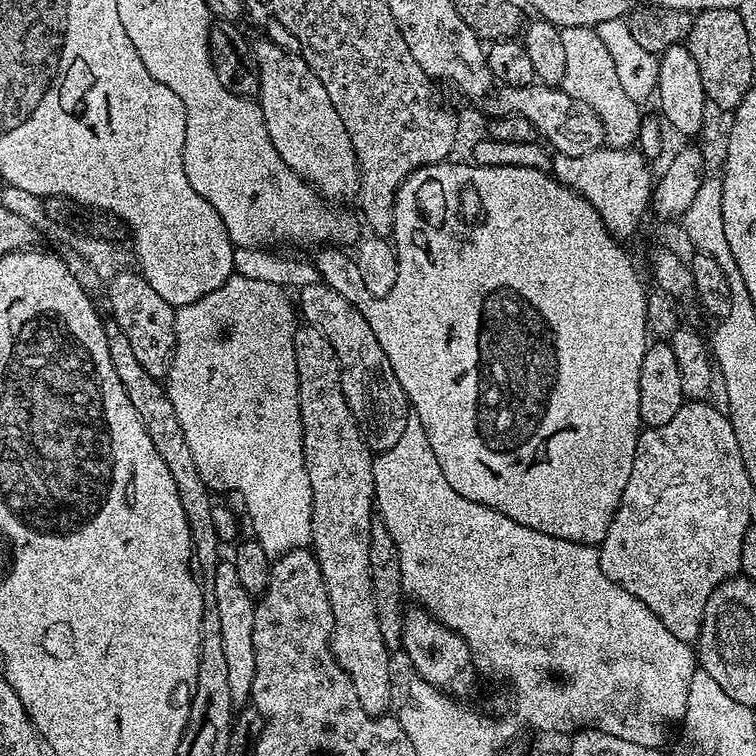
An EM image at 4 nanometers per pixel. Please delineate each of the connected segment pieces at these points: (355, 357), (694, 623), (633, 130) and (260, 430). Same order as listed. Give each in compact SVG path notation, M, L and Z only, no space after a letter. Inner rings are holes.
M326 283L299 289L298 296L299 315L307 323L321 328L326 338L330 338L334 354L338 354L342 394L346 394L346 402L354 414L364 441L373 453L390 450L397 445L398 438L402 438L402 430L406 430L410 405L408 396L394 374L394 366L390 366L390 358L386 358L386 350L378 346L378 338L374 338L374 330L370 330L370 322L362 318L362 314L346 298L342 298Z
M688 400L666 422L666 426L657 428L644 428L640 435L635 437L634 445L634 466L630 470L630 482L624 484L622 498L618 502L618 510L606 530L606 538L598 545L600 550L600 565L610 578L622 590L634 594L652 613L660 619L662 626L674 634L674 638L682 638L689 642L696 642L700 639L700 623L706 610L706 602L710 602L710 594L722 582L732 579L740 572L740 559L742 558L742 538L746 534L748 525L753 523L752 516L752 492L754 486L750 482L750 474L746 474L746 466L742 462L742 450L738 450L738 438L734 438L734 426L728 421L727 415L720 412L714 405L704 400Z
M591 27L562 28L562 47L566 54L566 74L563 90L570 98L578 98L578 102L586 102L604 127L604 138L607 147L627 148L637 144L638 151L649 162L654 162L664 148L664 140L660 136L664 129L663 119L657 114L648 114L640 122L641 105L634 102L622 91L618 82L618 74L614 71L614 62L602 43L602 38ZM638 135L638 143L634 143Z
M222 292L222 294L206 294L202 298L198 298L198 302L190 302L176 309L176 348L172 351L172 362L168 365L168 375L166 377L166 387L168 389L168 397L170 402L174 402L174 414L178 414L178 426L182 426L182 434L186 434L186 443L190 445L190 454L194 454L194 466L198 466L198 474L202 474L205 484L209 489L225 488L228 492L241 492L244 495L244 508L248 511L248 516L252 519L251 535L262 546L262 550L266 550L269 557L275 558L281 556L284 552L289 552L295 548L308 548L312 543L312 491L310 490L310 478L306 474L306 466L304 465L304 431L302 430L302 414L300 413L300 383L298 382L298 366L296 365L296 355L294 354L294 334L297 330L297 323L272 324L268 326L268 320L234 320L234 318L244 318L240 314L246 314L246 310L240 310L238 306L238 292Z

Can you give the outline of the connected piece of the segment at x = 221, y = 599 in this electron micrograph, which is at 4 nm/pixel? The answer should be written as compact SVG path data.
M221 562L214 574L214 594L218 605L218 622L222 622L222 651L226 658L232 703L249 703L254 686L254 610L256 600L242 587L236 568L231 562Z

